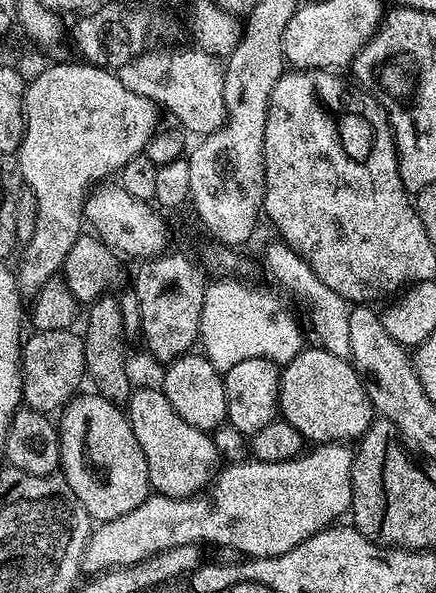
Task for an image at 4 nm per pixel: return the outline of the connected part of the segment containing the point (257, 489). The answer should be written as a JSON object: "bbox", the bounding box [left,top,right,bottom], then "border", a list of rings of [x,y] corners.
{"bbox":[81,442,355,572],"border":[[[341,442],[317,444],[309,448],[313,450],[306,449],[289,462],[244,460],[236,464],[226,465],[200,494],[195,494],[192,498],[172,498],[166,494],[150,493],[149,498],[143,500],[143,504],[139,504],[139,508],[134,508],[132,512],[127,512],[127,516],[119,516],[110,522],[100,523],[100,525],[90,533],[89,543],[85,546],[85,555],[81,558],[82,567],[84,567],[86,571],[96,572],[98,570],[109,570],[113,566],[130,566],[131,564],[141,562],[143,559],[151,557],[152,554],[163,552],[167,548],[179,548],[179,544],[206,544],[205,542],[210,542],[213,548],[223,546],[235,548],[242,556],[251,558],[266,558],[267,556],[279,556],[283,552],[291,552],[291,548],[303,544],[303,540],[307,540],[312,534],[318,534],[320,530],[334,525],[334,523],[340,519],[337,518],[340,514],[348,515],[350,513],[353,505],[353,460],[355,454],[352,449],[348,450],[345,446],[348,445],[342,444]]]}

